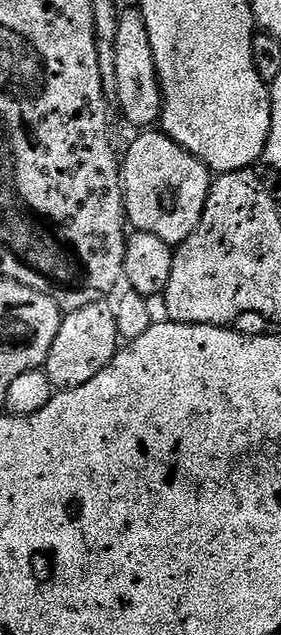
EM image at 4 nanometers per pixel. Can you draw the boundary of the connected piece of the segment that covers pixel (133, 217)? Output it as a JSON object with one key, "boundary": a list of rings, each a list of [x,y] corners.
{"boundary":[[[147,130],[144,136],[139,136],[131,145],[127,148],[127,157],[124,155],[121,160],[121,187],[123,190],[123,206],[125,209],[125,220],[128,225],[131,224],[136,228],[136,233],[146,234],[147,233],[147,220],[153,220],[153,210],[147,210],[147,208],[137,208],[137,190],[151,190],[153,194],[153,158],[165,158],[161,162],[161,178],[163,180],[171,180],[171,184],[175,186],[175,182],[179,182],[179,188],[183,186],[183,204],[191,206],[191,212],[193,214],[198,214],[202,217],[203,209],[207,206],[208,191],[204,190],[203,183],[206,182],[209,174],[209,169],[207,165],[202,164],[198,158],[192,156],[191,153],[185,151],[183,147],[176,144],[170,136],[164,134],[162,131],[156,130],[156,132],[151,132],[155,130]]]}

